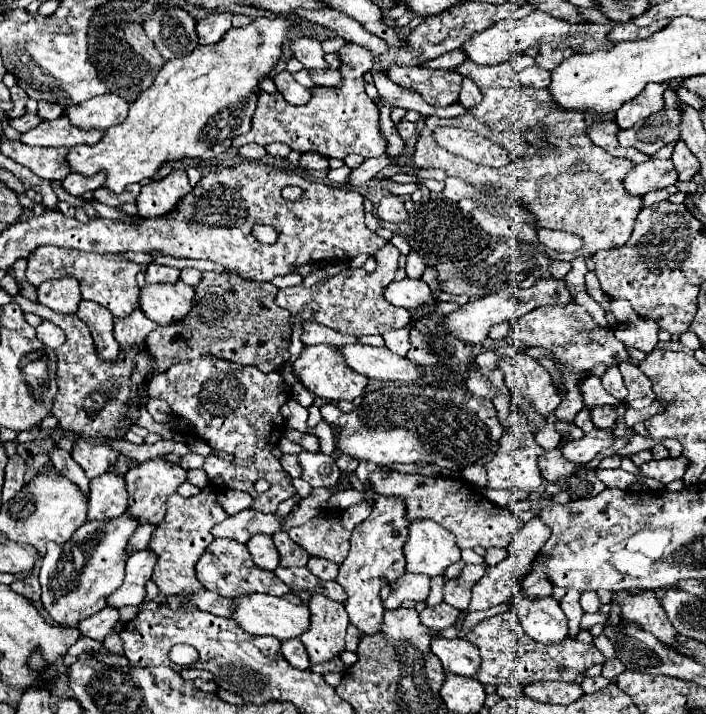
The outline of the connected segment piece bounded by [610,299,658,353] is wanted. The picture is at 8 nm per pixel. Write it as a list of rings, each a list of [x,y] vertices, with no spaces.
[[[614,299],[610,303],[612,303],[612,311],[614,311],[616,319],[620,321],[618,329],[614,331],[616,339],[622,341],[626,347],[636,347],[644,353],[652,353],[658,343],[656,321],[640,319],[638,315],[634,315],[630,303],[624,299]]]

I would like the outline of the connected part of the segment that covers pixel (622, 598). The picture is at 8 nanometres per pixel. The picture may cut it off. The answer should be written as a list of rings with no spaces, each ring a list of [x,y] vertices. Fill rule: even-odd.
[[[626,591],[614,593],[614,599],[622,603],[620,617],[626,623],[638,623],[642,629],[652,633],[656,639],[660,639],[664,645],[672,645],[674,641],[674,629],[662,613],[662,607],[654,595],[654,591],[644,591],[638,595],[630,595]]]

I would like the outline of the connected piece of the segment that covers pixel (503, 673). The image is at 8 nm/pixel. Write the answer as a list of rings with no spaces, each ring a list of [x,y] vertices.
[[[506,611],[496,617],[484,619],[474,625],[466,639],[480,651],[480,671],[474,675],[482,685],[530,685],[534,681],[566,681],[572,683],[578,675],[584,675],[592,665],[602,665],[606,659],[594,645],[584,645],[574,639],[566,639],[558,645],[542,645],[530,641],[515,613]]]

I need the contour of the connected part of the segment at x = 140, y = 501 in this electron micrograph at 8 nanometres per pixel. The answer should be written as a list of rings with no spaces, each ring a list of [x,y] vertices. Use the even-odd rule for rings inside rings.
[[[150,459],[146,463],[140,463],[138,467],[132,467],[126,473],[126,491],[128,491],[128,513],[134,515],[134,519],[142,523],[152,523],[160,525],[164,515],[166,515],[166,499],[168,495],[176,493],[176,489],[186,481],[186,471],[176,465],[168,463],[164,459]]]

